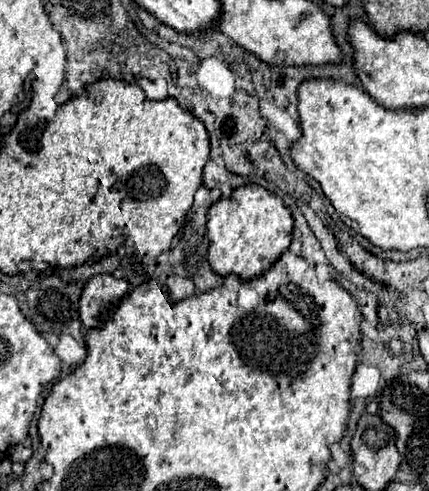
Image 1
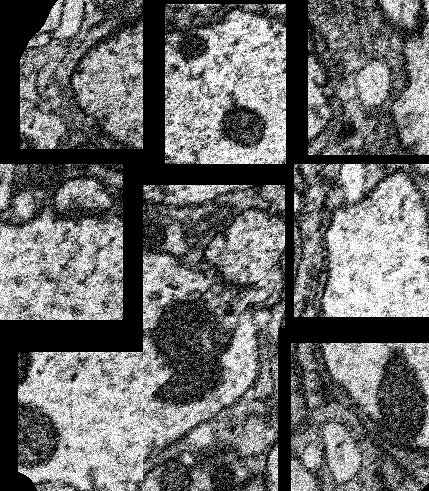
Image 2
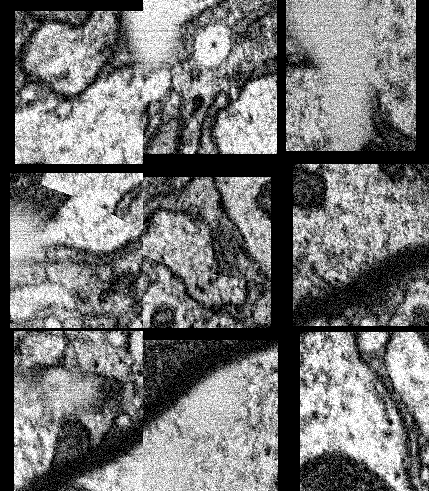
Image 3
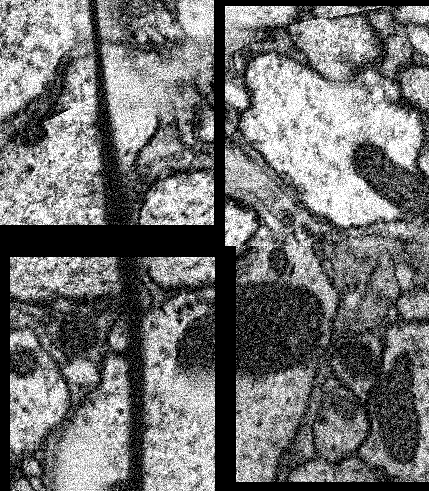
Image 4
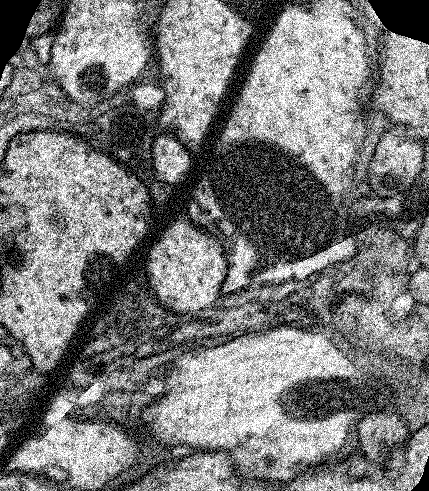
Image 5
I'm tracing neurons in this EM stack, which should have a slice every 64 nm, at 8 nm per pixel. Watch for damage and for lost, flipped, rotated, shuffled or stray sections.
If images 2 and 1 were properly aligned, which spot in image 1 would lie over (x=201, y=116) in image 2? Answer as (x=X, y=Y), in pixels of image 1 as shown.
(x=86, y=179)

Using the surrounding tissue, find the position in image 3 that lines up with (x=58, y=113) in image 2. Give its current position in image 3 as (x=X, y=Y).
(x=424, y=276)

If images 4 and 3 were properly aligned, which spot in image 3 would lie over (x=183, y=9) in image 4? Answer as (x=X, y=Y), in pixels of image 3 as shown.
(x=229, y=30)

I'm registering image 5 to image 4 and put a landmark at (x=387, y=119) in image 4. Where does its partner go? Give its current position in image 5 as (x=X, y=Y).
(x=309, y=444)

